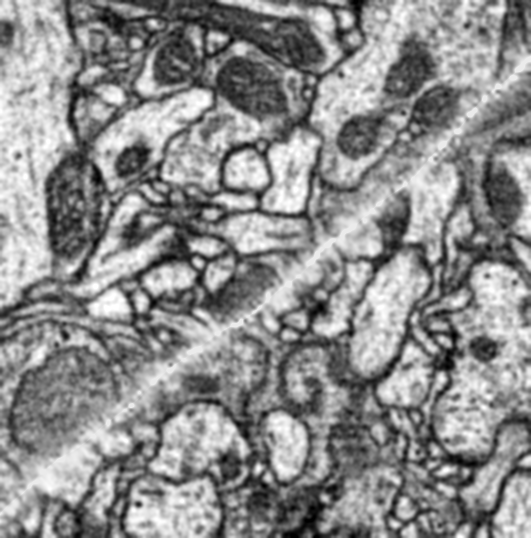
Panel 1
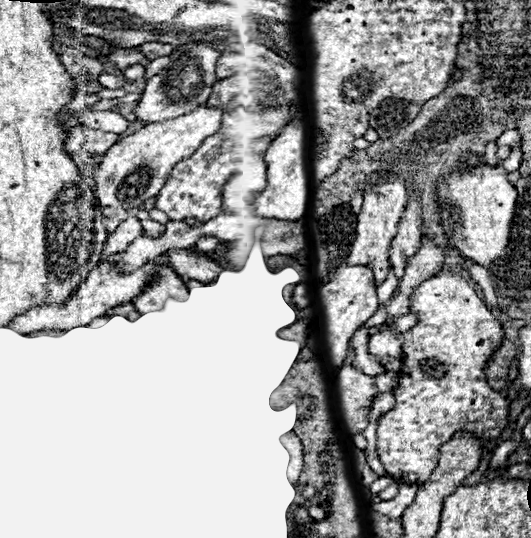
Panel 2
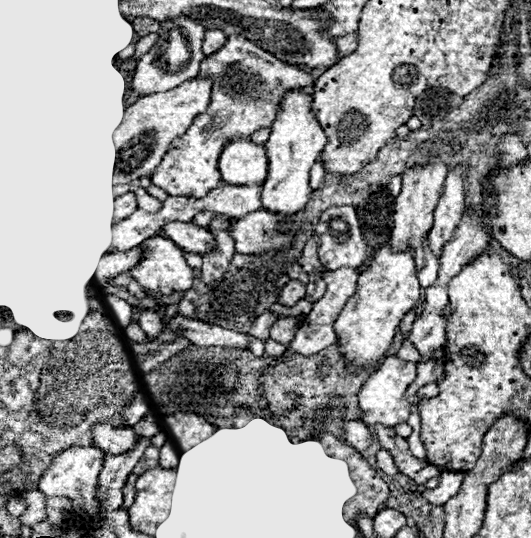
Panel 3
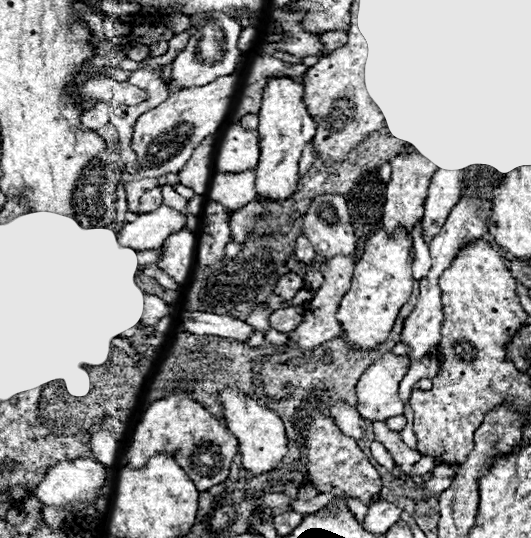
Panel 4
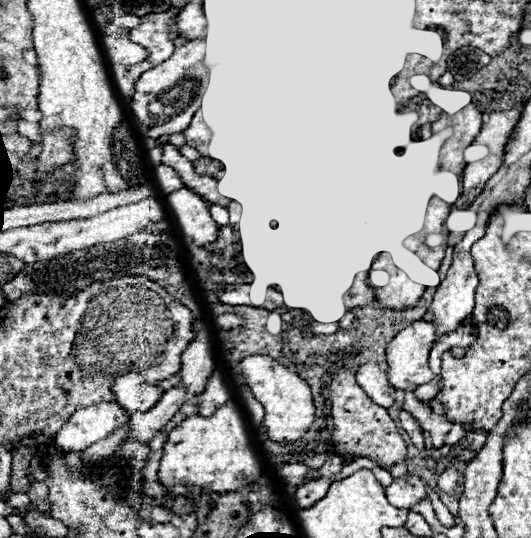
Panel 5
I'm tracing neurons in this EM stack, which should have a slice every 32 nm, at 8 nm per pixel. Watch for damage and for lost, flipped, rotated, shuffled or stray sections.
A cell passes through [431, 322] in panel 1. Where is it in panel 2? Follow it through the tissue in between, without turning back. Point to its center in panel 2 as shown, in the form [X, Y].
[384, 345]

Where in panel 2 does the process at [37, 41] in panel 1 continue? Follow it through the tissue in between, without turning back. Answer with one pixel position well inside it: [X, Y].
[34, 209]

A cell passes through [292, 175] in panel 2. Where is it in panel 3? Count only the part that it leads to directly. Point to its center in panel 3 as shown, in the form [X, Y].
[295, 142]

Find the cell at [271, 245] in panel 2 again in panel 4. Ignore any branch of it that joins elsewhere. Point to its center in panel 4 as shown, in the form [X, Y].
[243, 222]

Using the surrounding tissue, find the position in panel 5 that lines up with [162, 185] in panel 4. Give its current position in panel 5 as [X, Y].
[164, 144]

